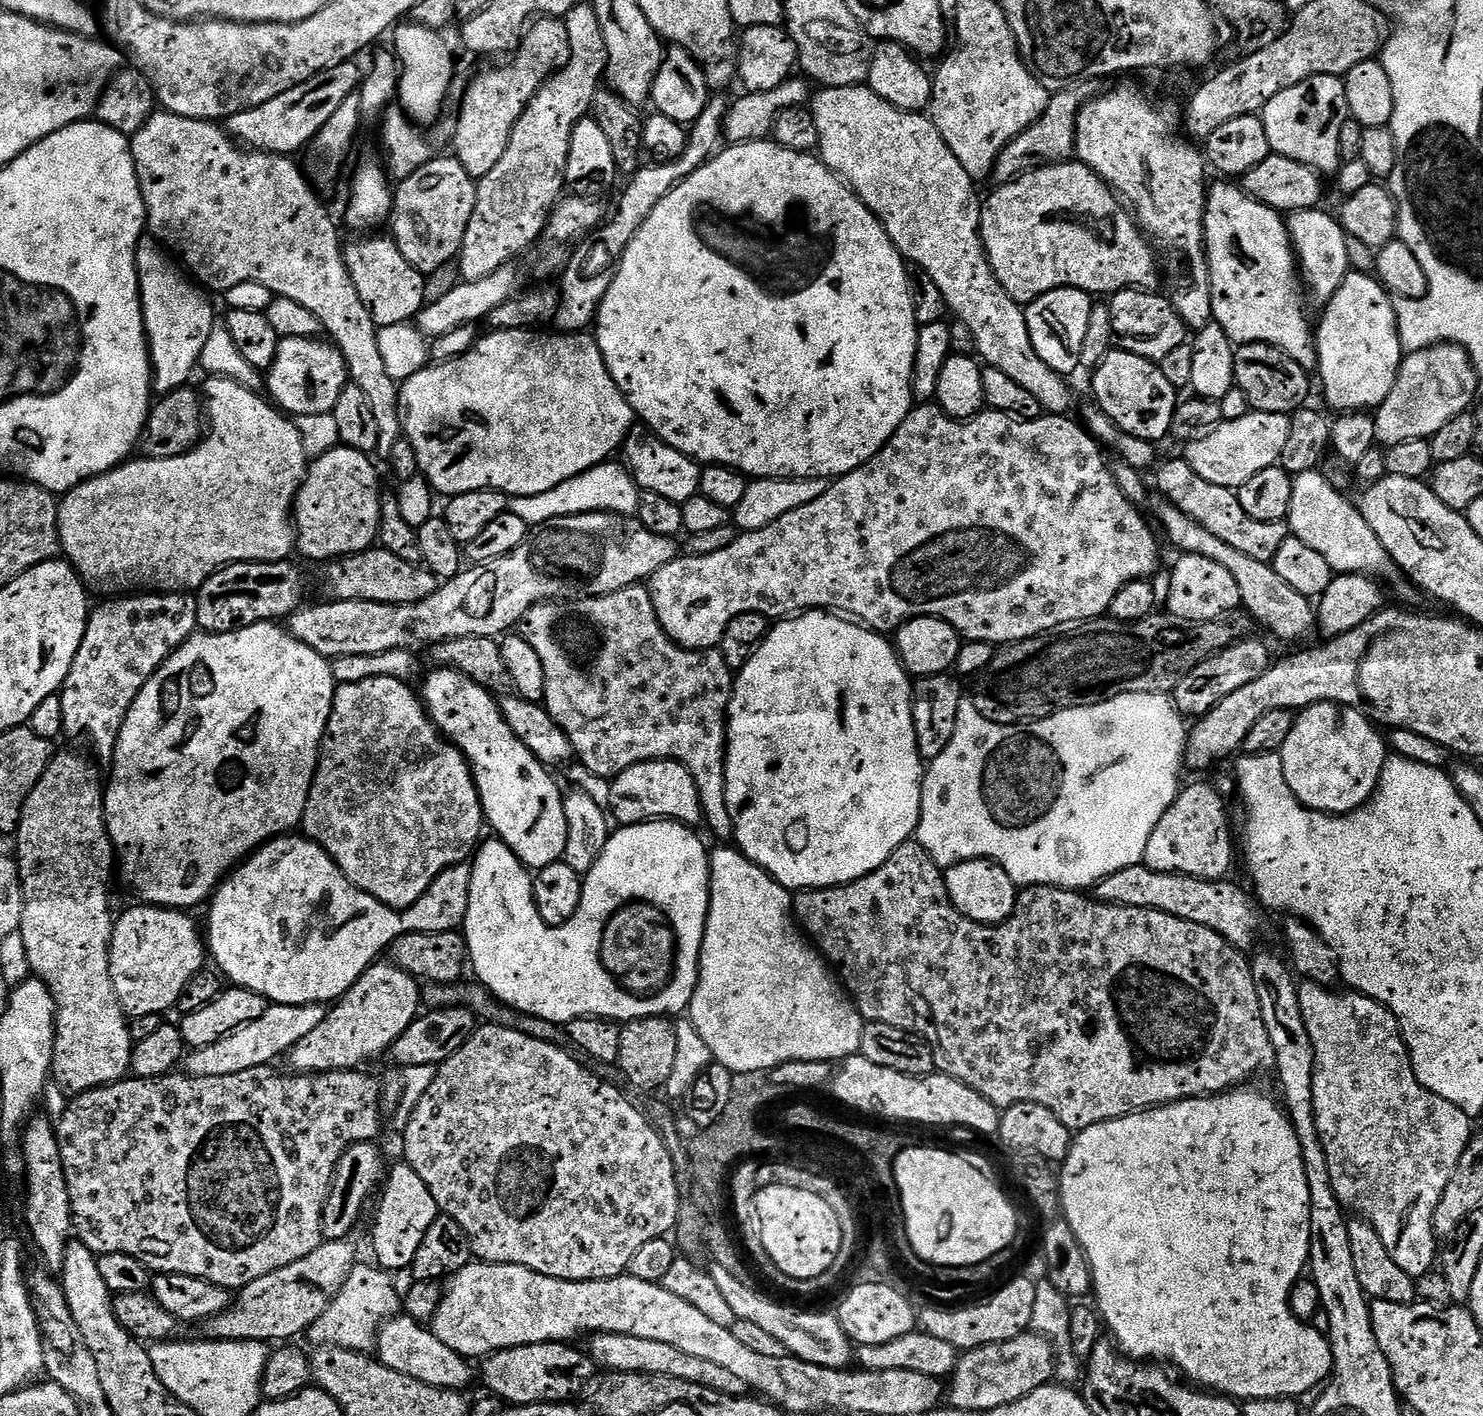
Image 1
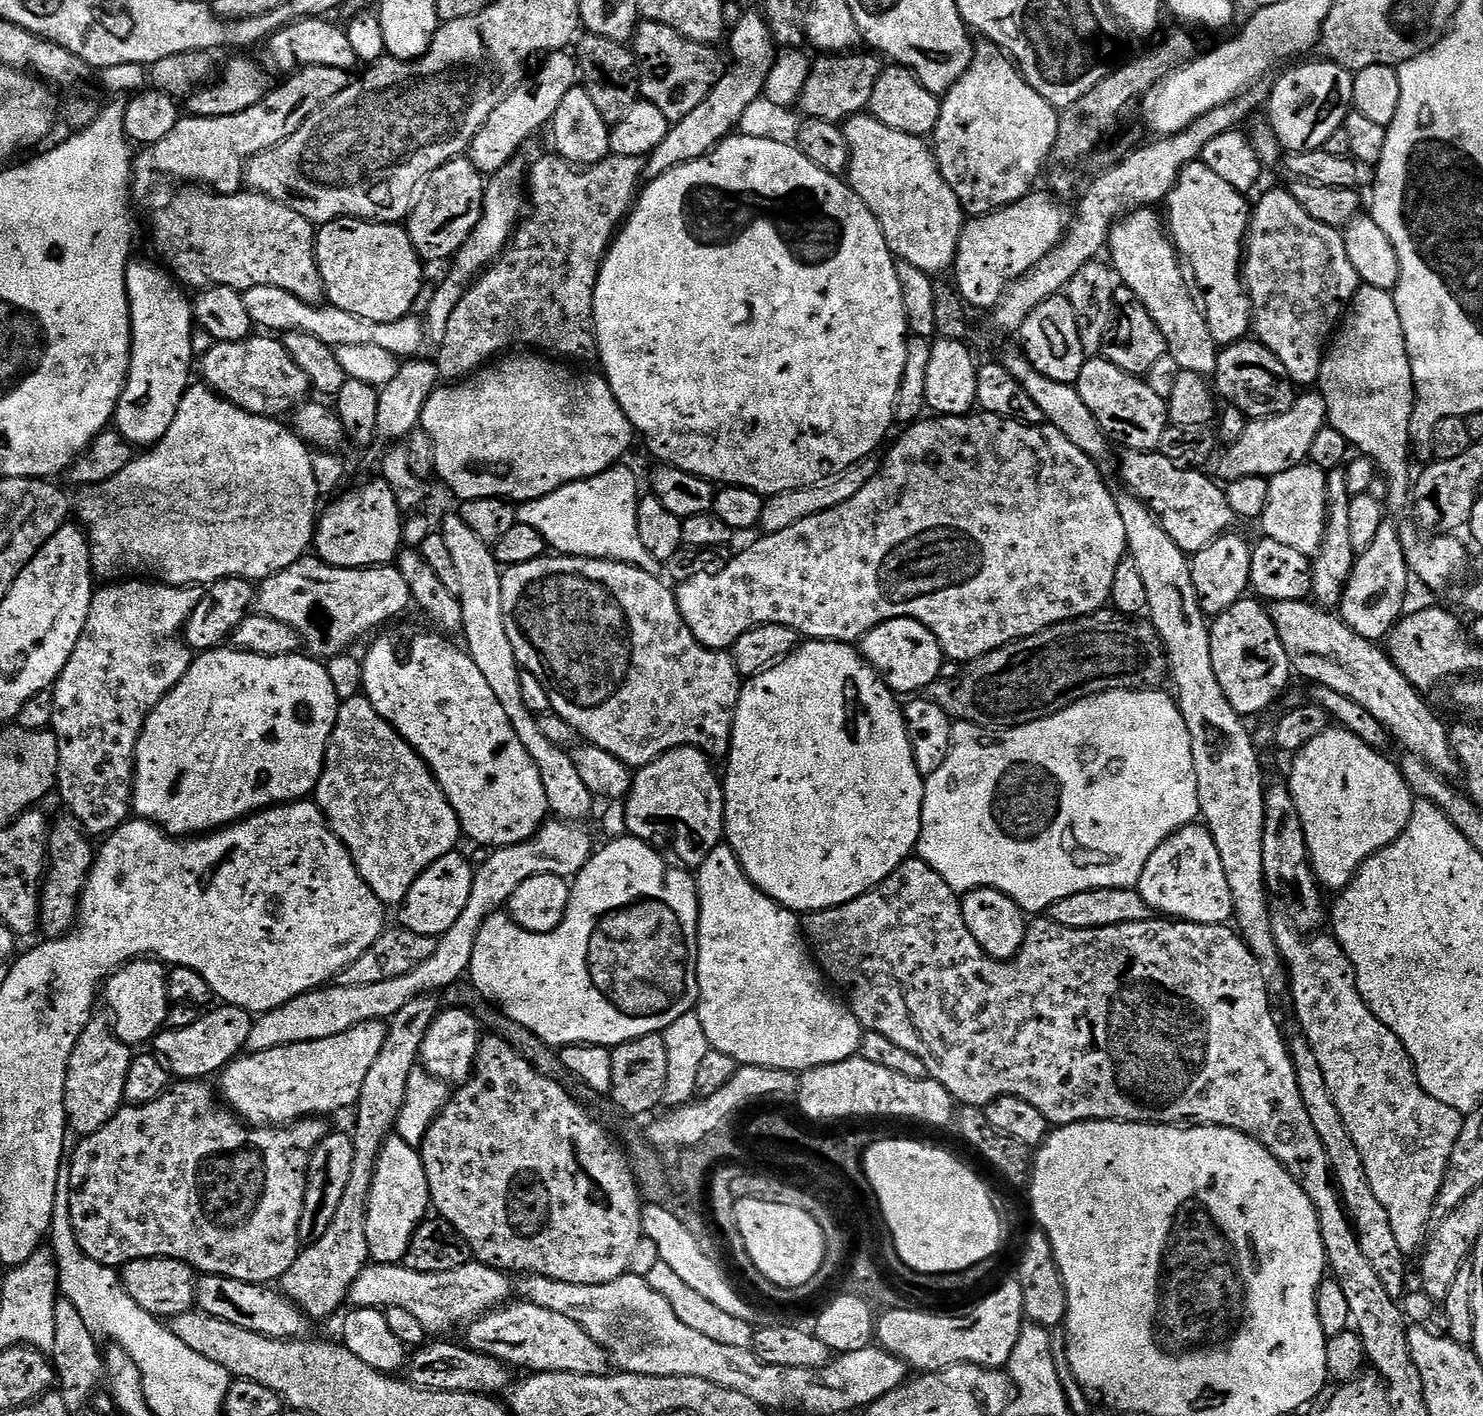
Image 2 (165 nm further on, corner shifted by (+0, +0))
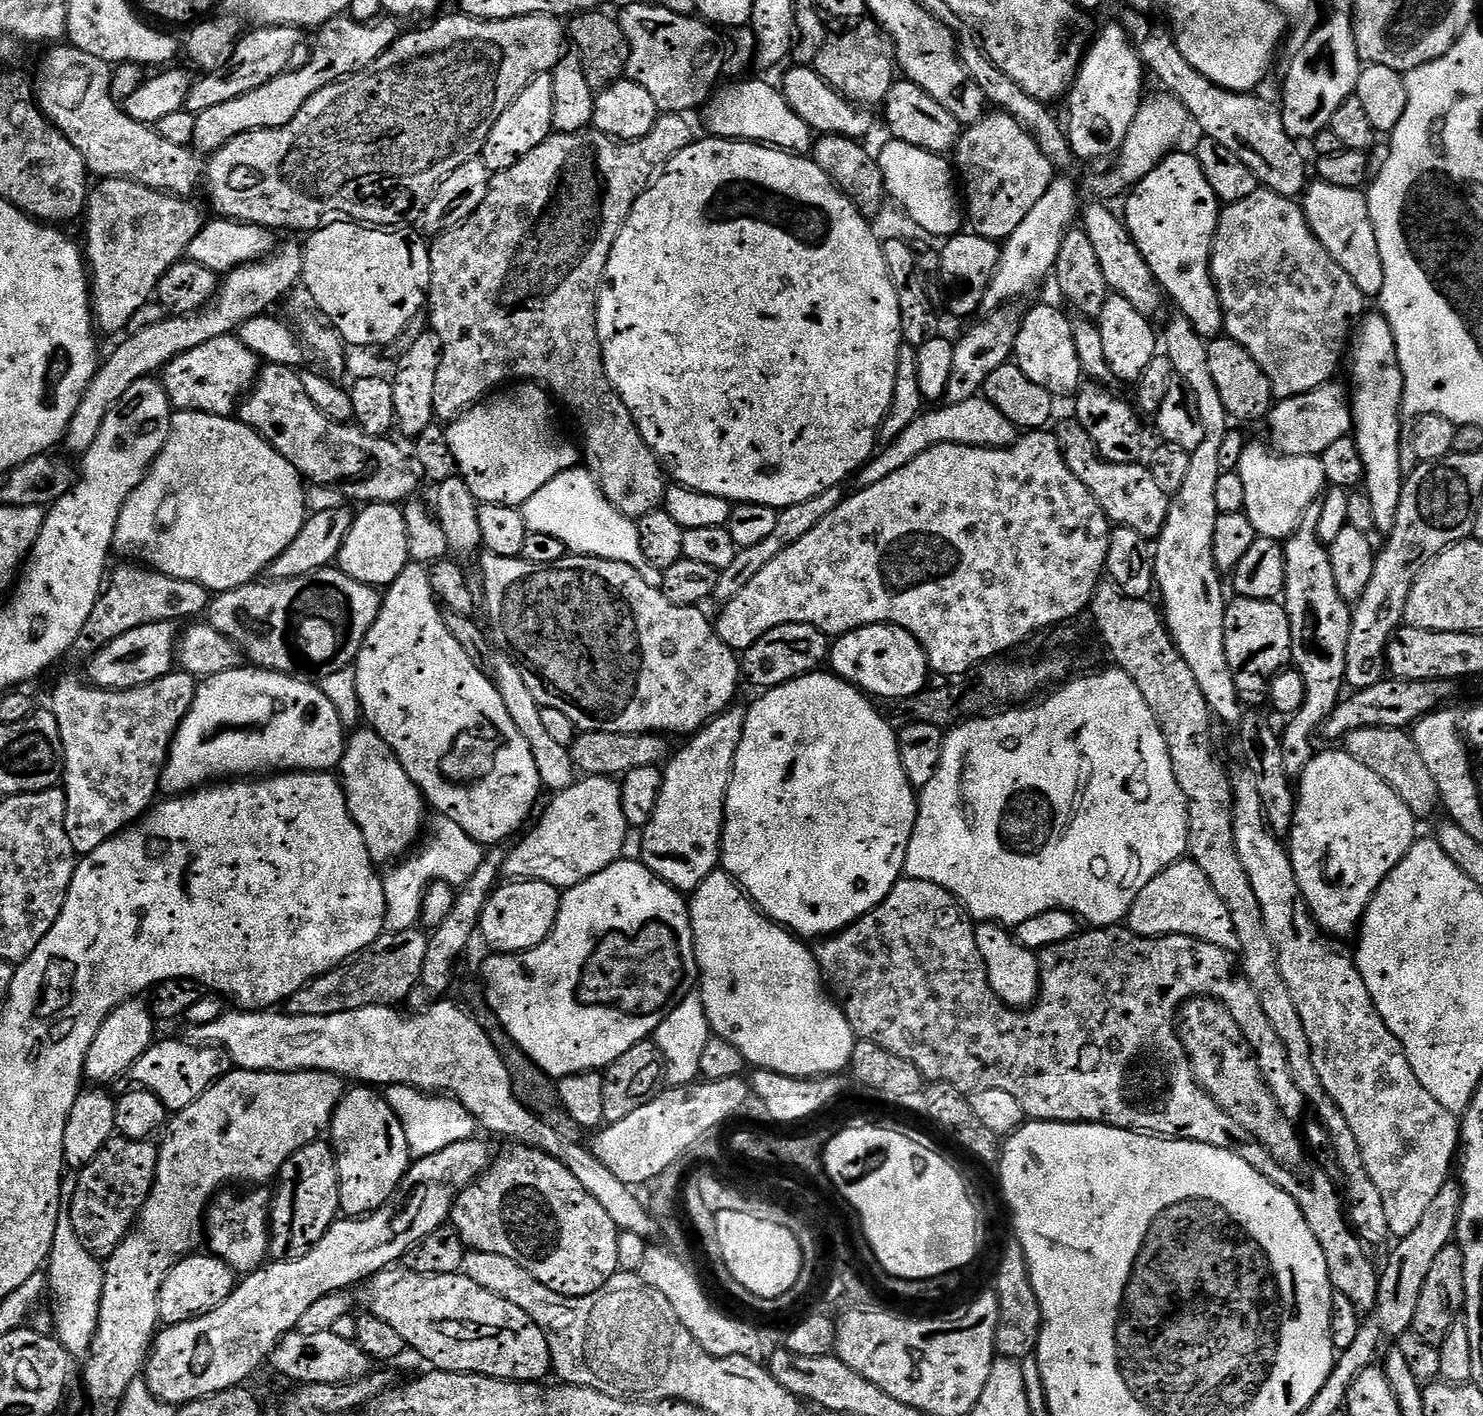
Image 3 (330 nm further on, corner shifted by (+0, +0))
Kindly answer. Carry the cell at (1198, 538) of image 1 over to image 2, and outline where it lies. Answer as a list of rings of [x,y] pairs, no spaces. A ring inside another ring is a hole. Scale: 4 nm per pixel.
[[[1308,600],[1278,602],[1271,605],[1270,611],[1272,621],[1276,623],[1278,638],[1282,638],[1282,646],[1286,649],[1286,658],[1290,658],[1292,671],[1297,677],[1305,676],[1312,680],[1313,685],[1330,686],[1330,690],[1338,690],[1338,694],[1358,702],[1358,706],[1366,706],[1366,710],[1370,710],[1370,714],[1374,714],[1374,718],[1378,718],[1378,722],[1382,722],[1382,726],[1388,729],[1391,739],[1395,743],[1397,740],[1405,748],[1405,753],[1422,758],[1422,762],[1426,762],[1426,766],[1433,768],[1439,776],[1453,778],[1461,775],[1460,764],[1452,749],[1449,725],[1444,725],[1436,717],[1435,710],[1420,697],[1423,696],[1421,689],[1415,688],[1402,674],[1402,670],[1394,666],[1387,651],[1379,643],[1362,638],[1350,630],[1350,626],[1346,626],[1339,615]]]

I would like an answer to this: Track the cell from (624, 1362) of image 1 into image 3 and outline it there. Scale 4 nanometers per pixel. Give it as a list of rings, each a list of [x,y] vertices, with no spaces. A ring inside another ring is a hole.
[[[392,1270],[378,1272],[363,1285],[367,1311],[390,1322],[390,1326],[394,1326],[394,1330],[404,1339],[405,1345],[409,1349],[416,1348],[417,1354],[429,1360],[433,1369],[441,1372],[473,1372],[479,1376],[517,1382],[540,1382],[544,1375],[552,1372],[552,1356],[548,1353],[546,1334],[534,1322],[534,1318],[530,1318],[526,1310],[518,1310],[514,1302],[506,1302],[506,1298],[490,1290],[482,1290],[478,1282],[463,1274],[419,1276],[416,1272],[401,1272],[401,1276],[395,1276]]]

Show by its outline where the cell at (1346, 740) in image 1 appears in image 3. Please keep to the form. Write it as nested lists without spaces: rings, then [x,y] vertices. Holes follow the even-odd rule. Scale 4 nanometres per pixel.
[[[1343,750],[1337,752],[1320,752],[1313,755],[1312,760],[1298,777],[1298,799],[1296,813],[1290,835],[1290,855],[1294,874],[1298,878],[1298,886],[1302,890],[1308,909],[1320,931],[1329,937],[1348,936],[1360,927],[1360,919],[1364,917],[1370,898],[1378,890],[1378,886],[1406,858],[1410,846],[1418,839],[1416,833],[1418,817],[1412,813],[1410,806],[1398,798],[1398,794],[1374,770],[1362,766],[1358,758]]]

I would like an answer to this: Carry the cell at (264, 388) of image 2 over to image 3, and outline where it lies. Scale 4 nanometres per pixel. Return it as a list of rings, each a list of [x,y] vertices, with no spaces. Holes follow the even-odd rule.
[[[233,334],[214,338],[174,358],[162,369],[162,383],[173,409],[232,416],[240,401],[252,391],[261,367],[260,357],[242,343],[239,335]]]

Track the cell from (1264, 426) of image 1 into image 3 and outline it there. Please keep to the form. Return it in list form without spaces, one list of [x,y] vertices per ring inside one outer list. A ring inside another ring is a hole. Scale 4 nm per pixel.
[[[1337,382],[1323,384],[1321,388],[1310,390],[1289,400],[1280,400],[1266,417],[1268,432],[1272,435],[1270,444],[1282,456],[1318,456],[1338,438],[1353,431],[1350,392]]]

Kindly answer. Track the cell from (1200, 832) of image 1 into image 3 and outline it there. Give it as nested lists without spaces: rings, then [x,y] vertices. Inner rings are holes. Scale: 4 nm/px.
[[[1191,858],[1176,860],[1142,886],[1142,894],[1134,898],[1134,906],[1128,911],[1126,927],[1139,936],[1189,936],[1224,948],[1230,954],[1240,950],[1226,902],[1218,898],[1214,886],[1210,886],[1210,878],[1206,878],[1205,872]]]

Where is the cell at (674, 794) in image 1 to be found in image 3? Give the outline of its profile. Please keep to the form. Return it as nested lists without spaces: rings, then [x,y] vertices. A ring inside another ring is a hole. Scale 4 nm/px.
[[[740,706],[728,708],[695,733],[685,743],[689,744],[663,765],[664,781],[658,794],[658,806],[654,806],[654,814],[642,830],[640,860],[681,894],[695,892],[721,863],[724,803],[745,726],[745,709]]]

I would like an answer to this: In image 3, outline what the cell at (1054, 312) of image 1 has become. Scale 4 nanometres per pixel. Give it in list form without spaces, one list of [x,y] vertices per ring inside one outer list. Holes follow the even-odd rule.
[[[1040,304],[1029,312],[1025,311],[1020,322],[1014,363],[1020,367],[1022,374],[1026,374],[1026,378],[1038,382],[1038,386],[1046,386],[1046,390],[1056,398],[1071,397],[1082,384],[1073,327],[1071,319],[1068,321],[1058,309],[1051,308],[1048,304]]]

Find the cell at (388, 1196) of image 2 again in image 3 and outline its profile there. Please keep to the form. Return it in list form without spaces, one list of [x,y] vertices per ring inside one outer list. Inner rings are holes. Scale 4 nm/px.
[[[372,1086],[349,1087],[332,1116],[330,1143],[338,1162],[340,1210],[348,1218],[376,1212],[399,1190],[408,1173],[406,1130],[402,1130],[402,1122],[390,1110],[387,1099],[376,1092],[379,1091]]]

